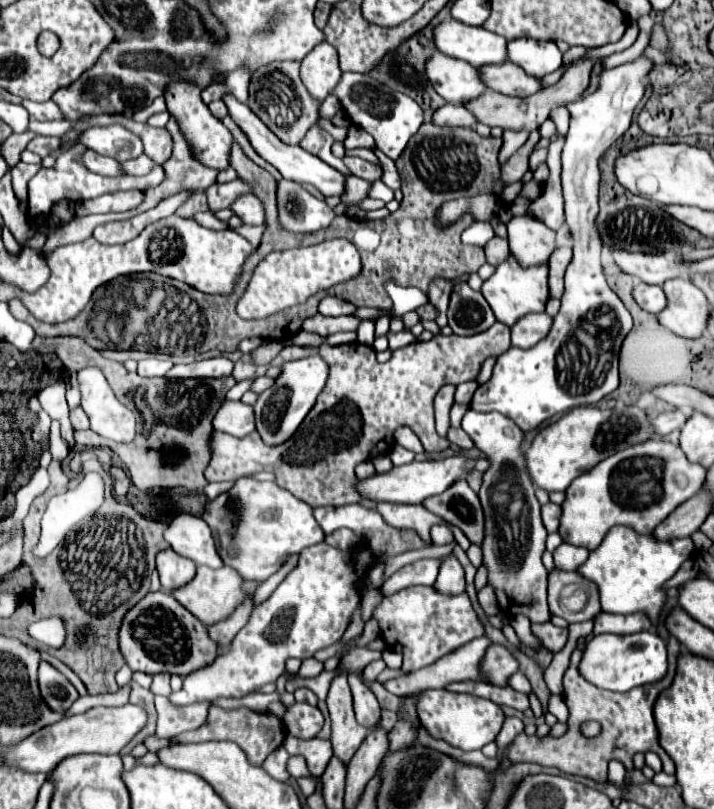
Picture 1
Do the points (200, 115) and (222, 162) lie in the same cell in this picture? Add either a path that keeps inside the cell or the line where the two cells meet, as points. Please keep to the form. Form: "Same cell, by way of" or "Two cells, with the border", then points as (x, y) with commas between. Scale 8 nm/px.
Same cell, by way of (203, 138), (212, 147)

